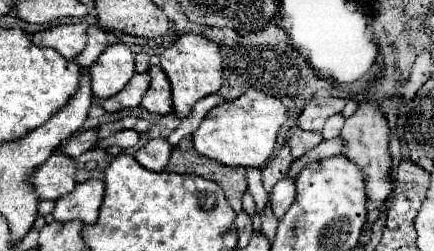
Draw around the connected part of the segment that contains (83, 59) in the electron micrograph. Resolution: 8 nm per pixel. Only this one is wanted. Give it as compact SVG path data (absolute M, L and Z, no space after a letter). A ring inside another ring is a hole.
M88 26L88 44L84 48L84 52L78 56L78 64L80 66L92 66L92 62L96 62L96 58L110 46L114 44L118 38L114 32L104 30L100 26Z

